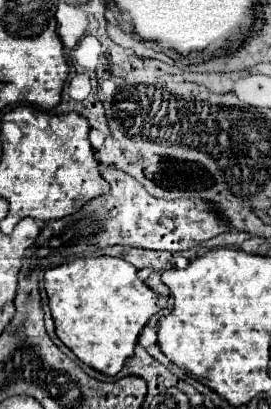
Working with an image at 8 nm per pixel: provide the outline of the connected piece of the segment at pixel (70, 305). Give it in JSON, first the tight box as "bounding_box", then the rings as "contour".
{"bounding_box":[44,255,164,375],"contour":[[[102,255],[102,257],[74,259],[60,267],[48,269],[44,275],[44,287],[46,287],[52,317],[54,317],[56,335],[84,365],[104,375],[116,375],[122,369],[124,361],[134,353],[134,345],[138,341],[142,327],[164,305],[164,297],[152,291],[136,273],[138,273],[136,267],[130,265],[128,261]]]}

